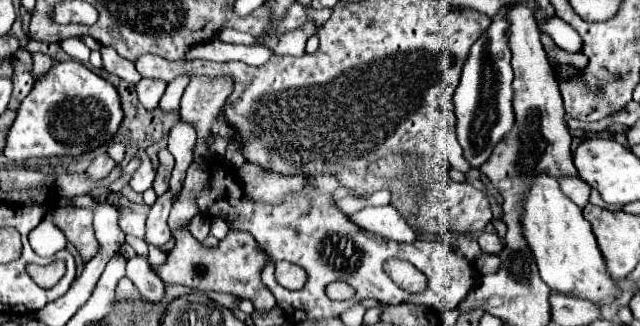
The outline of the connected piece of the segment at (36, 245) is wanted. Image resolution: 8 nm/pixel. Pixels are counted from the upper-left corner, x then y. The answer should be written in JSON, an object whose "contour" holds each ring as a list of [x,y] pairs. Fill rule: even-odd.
{"contour":[[[41,220],[39,226],[35,226],[31,230],[29,242],[39,256],[53,256],[55,252],[59,252],[67,246],[65,234],[61,234],[61,230],[55,224],[51,224],[49,220]]]}

